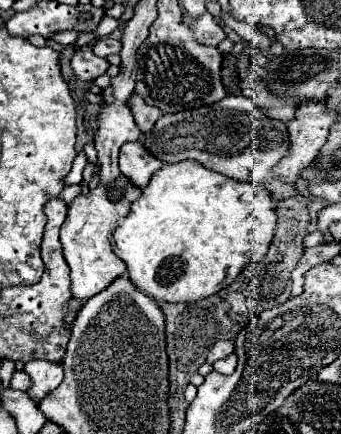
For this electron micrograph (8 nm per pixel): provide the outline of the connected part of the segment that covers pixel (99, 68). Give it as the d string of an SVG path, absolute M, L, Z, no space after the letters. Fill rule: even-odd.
M95 41L79 47L71 59L71 67L73 67L73 73L77 75L77 79L81 81L95 81L99 75L103 75L109 67L109 63L101 57L97 57L93 53L93 45Z

